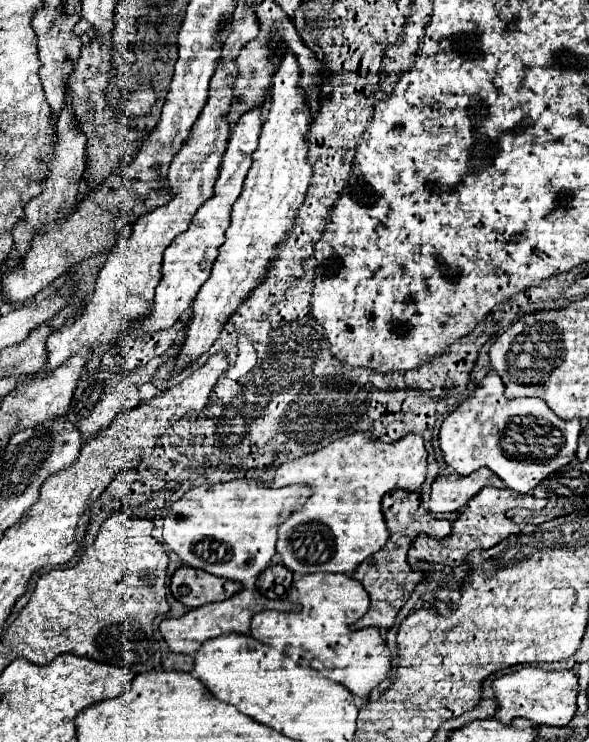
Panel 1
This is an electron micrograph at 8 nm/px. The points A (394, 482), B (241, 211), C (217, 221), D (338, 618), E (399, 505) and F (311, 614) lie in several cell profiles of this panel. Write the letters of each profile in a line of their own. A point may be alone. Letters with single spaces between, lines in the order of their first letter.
A
B
C
D F
E

